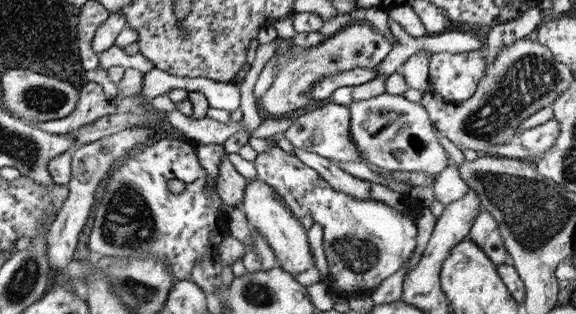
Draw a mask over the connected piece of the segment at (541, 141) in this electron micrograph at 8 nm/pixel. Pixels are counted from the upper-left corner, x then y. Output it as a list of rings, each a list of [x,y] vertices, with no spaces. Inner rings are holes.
[[[547,121],[537,127],[523,130],[517,141],[525,147],[530,156],[525,157],[525,161],[533,161],[541,157],[557,139],[560,129],[557,121]]]

